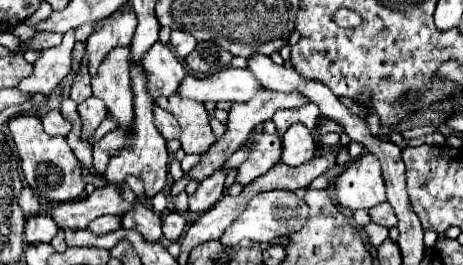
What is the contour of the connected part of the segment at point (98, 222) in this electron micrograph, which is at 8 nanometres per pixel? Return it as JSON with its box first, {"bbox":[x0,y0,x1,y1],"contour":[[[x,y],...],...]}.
{"bbox":[87,215,121,233],"contour":[[[101,215],[87,229],[91,229],[93,233],[109,233],[109,231],[119,229],[119,227],[121,227],[121,217],[117,217],[117,215]]]}

